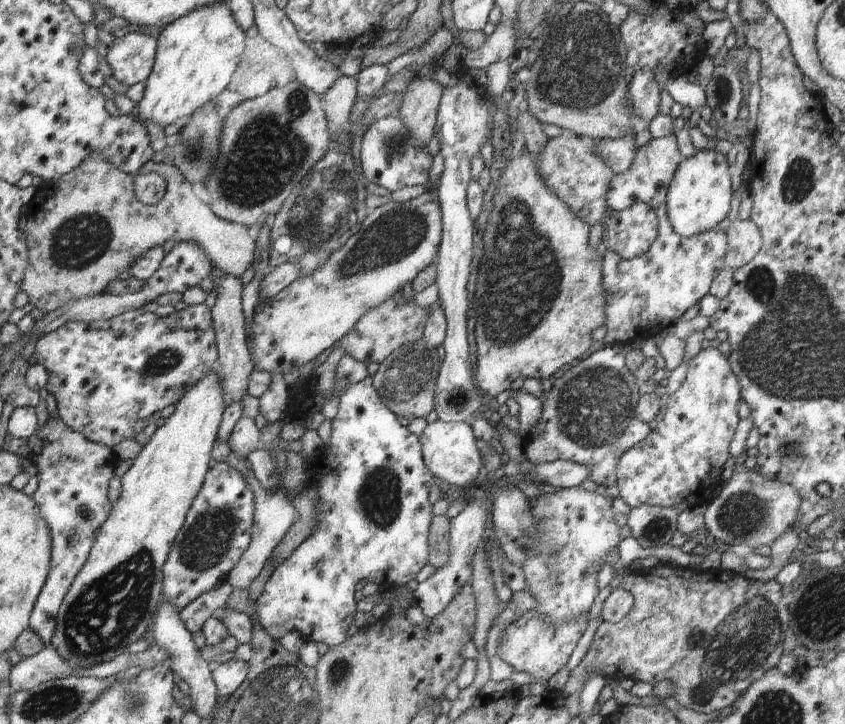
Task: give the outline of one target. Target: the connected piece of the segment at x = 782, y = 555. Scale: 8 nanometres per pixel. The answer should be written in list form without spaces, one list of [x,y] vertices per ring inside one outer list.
[[[793,530],[784,532],[772,542],[770,548],[772,562],[770,562],[770,566],[764,568],[764,570],[744,570],[742,576],[748,579],[754,578],[754,580],[775,580],[776,574],[782,570],[782,566],[789,564],[789,558],[799,550],[800,540],[798,534]]]

